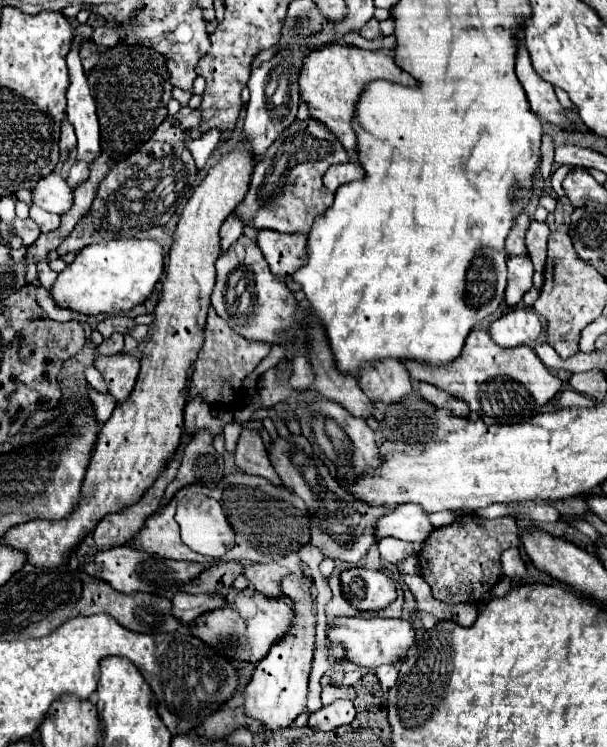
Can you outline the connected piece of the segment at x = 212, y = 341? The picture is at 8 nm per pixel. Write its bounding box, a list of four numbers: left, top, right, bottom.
[187,307,273,407]

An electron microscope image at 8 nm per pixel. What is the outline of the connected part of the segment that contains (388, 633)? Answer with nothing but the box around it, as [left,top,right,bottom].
[327,617,415,669]

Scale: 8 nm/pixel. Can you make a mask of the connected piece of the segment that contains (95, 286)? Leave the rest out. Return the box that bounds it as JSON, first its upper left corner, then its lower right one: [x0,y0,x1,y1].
[51,239,163,315]

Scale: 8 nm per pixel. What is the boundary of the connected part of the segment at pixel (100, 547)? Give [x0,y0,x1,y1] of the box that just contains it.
[93,445,183,551]

